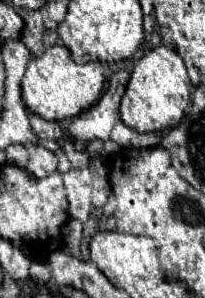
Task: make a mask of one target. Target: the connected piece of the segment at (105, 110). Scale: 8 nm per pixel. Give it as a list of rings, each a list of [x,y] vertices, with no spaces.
[[[115,72],[109,80],[107,92],[99,98],[99,102],[93,104],[85,114],[73,118],[69,126],[69,134],[73,140],[77,140],[79,144],[93,140],[109,140],[113,126],[119,122],[119,100],[125,92],[127,78],[129,72]]]

